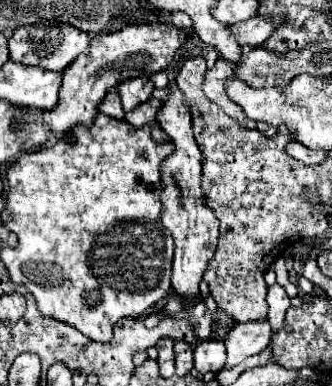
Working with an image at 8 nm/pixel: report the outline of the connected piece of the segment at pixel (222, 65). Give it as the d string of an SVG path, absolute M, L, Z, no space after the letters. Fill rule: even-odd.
M218 59L216 65L212 69L208 69L206 73L206 81L204 81L204 93L206 97L216 103L226 115L230 115L232 119L240 121L246 127L256 127L254 119L248 119L244 115L244 111L238 107L238 103L234 103L228 95L226 95L226 83L230 77L238 77L236 75L236 65L228 63L226 59Z

